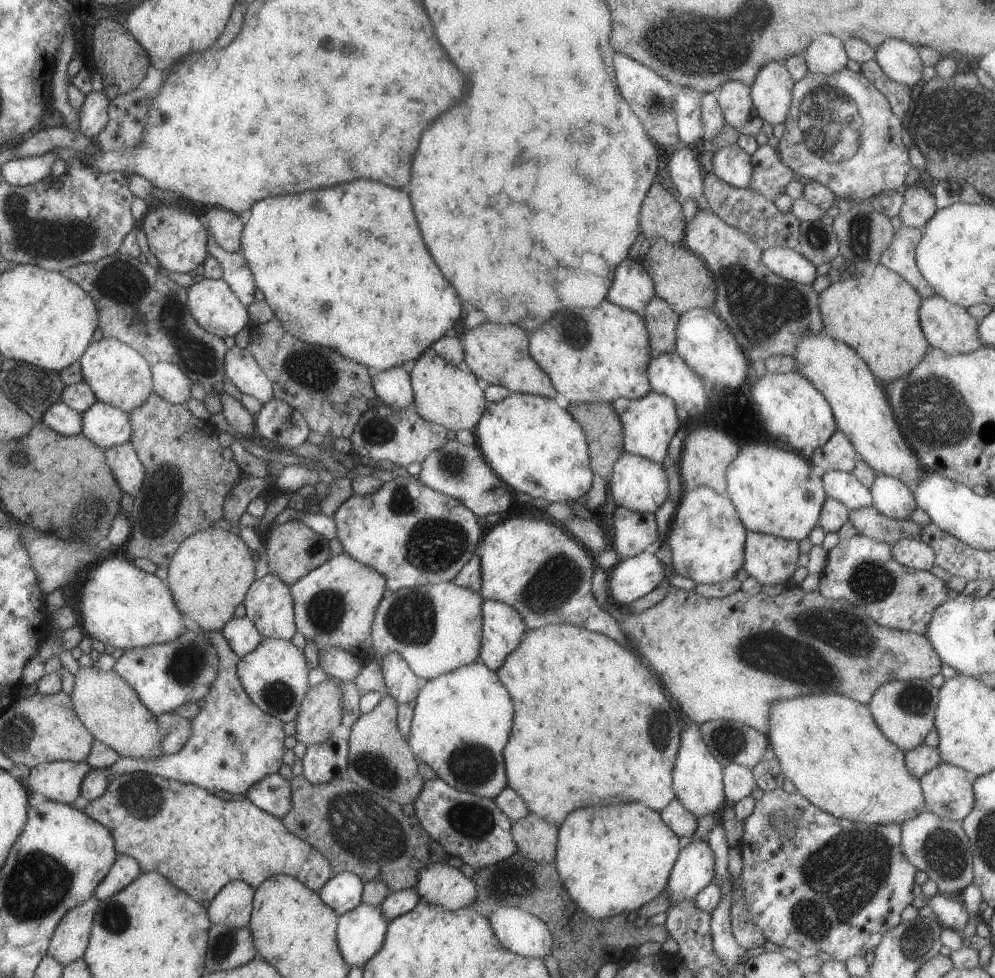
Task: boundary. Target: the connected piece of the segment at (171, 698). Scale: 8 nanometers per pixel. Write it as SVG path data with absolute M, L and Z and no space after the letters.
M186 626L181 635L174 637L170 642L149 644L145 647L126 649L116 661L113 671L119 674L138 693L142 704L155 714L160 716L164 713L175 712L176 708L188 702L202 702L211 691L215 680L219 675L219 654L214 643L211 641L209 631Z

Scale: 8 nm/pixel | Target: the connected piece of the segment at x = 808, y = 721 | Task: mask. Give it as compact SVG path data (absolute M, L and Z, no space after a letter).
M842 693L798 696L776 700L769 714L769 746L780 761L785 778L814 806L839 819L866 824L900 823L927 811L921 780L915 779L905 763L905 752L884 736L870 707Z

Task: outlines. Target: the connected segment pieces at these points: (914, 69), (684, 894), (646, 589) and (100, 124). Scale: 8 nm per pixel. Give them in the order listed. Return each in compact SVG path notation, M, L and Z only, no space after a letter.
M888 38L875 49L876 62L890 80L911 88L922 80L922 69L925 64L920 58L919 49L915 46Z
M692 840L672 867L667 893L671 904L693 899L716 876L715 856L706 841Z
M644 551L629 559L622 559L608 576L608 593L620 604L630 604L652 592L669 570L654 553Z
M94 91L85 95L85 101L78 110L80 129L87 137L95 138L106 128L109 121L110 96L103 91Z

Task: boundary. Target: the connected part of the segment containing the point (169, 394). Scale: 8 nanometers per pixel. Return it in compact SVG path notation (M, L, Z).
M166 361L151 365L153 374L153 392L167 403L185 405L191 397L190 388L193 382L189 376L174 363Z

